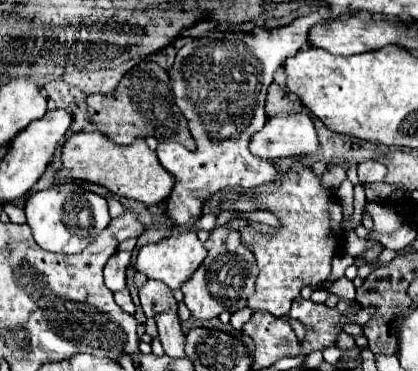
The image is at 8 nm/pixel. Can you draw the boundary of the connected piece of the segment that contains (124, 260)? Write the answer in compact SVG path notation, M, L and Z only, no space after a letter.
M116 252L108 260L104 268L104 280L112 292L126 288L126 268L130 266L130 260L132 260L132 252Z

